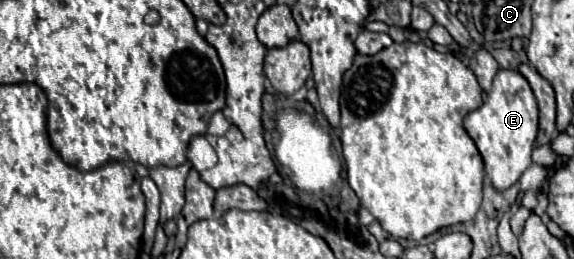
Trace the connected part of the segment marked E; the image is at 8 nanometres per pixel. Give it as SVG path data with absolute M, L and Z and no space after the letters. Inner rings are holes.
M501 69L493 79L487 103L465 117L465 129L483 157L485 173L493 187L505 191L515 185L523 171L533 163L531 151L537 137L537 101L527 79L517 71Z

